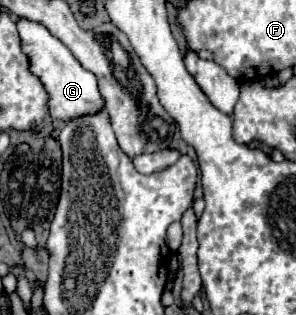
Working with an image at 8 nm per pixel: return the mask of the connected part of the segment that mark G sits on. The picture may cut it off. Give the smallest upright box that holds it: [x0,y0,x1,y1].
[18,18,104,122]

